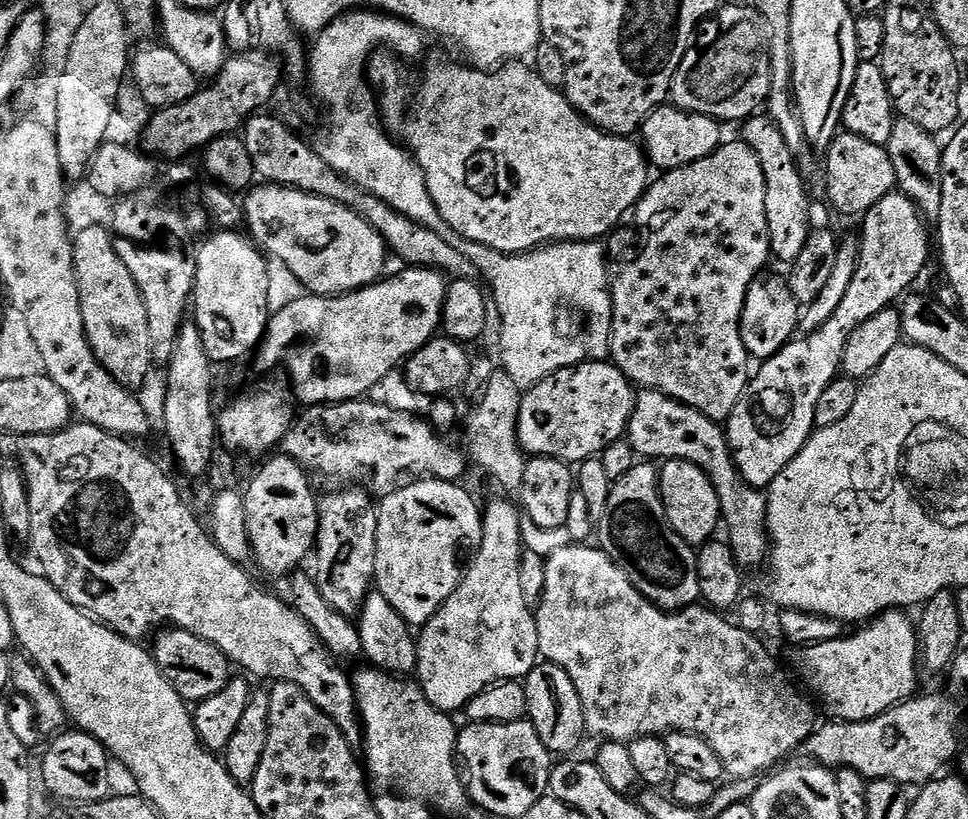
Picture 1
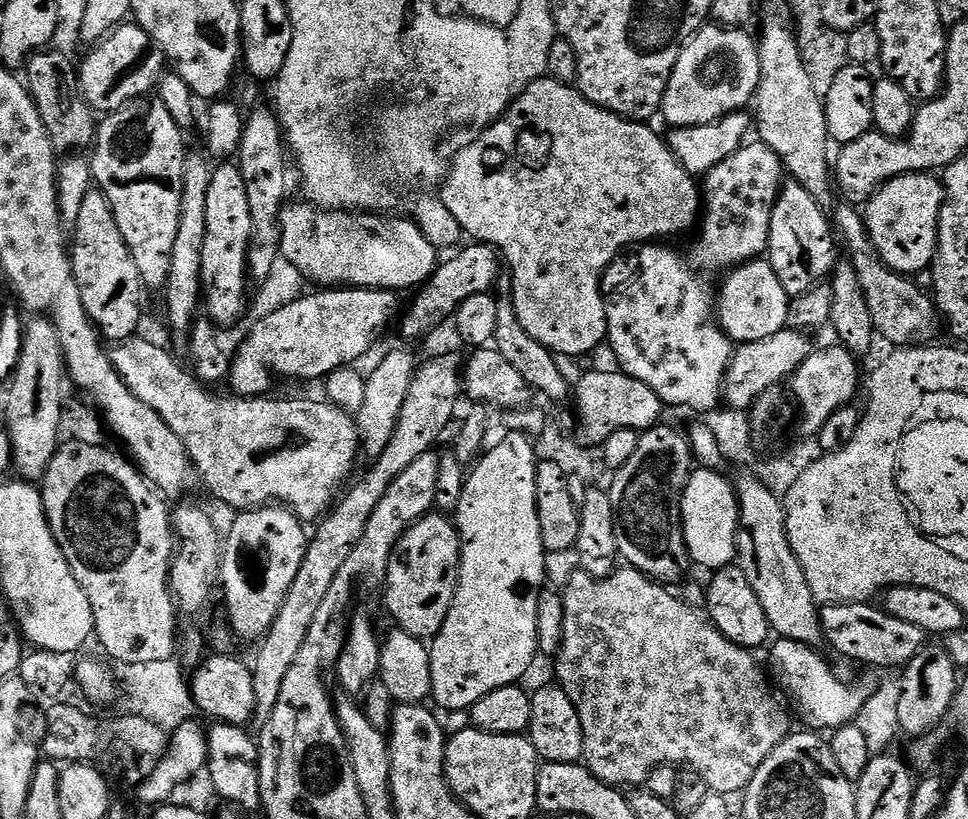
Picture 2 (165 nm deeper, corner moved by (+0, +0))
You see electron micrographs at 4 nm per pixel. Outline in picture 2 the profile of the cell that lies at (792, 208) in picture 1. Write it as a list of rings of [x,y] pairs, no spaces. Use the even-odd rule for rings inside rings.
[[[789,179],[776,199],[774,214],[770,214],[770,238],[766,259],[778,274],[782,290],[789,298],[810,290],[815,284],[823,284],[831,277],[838,259],[838,244],[834,239],[834,224],[829,213],[810,198],[797,180]]]

